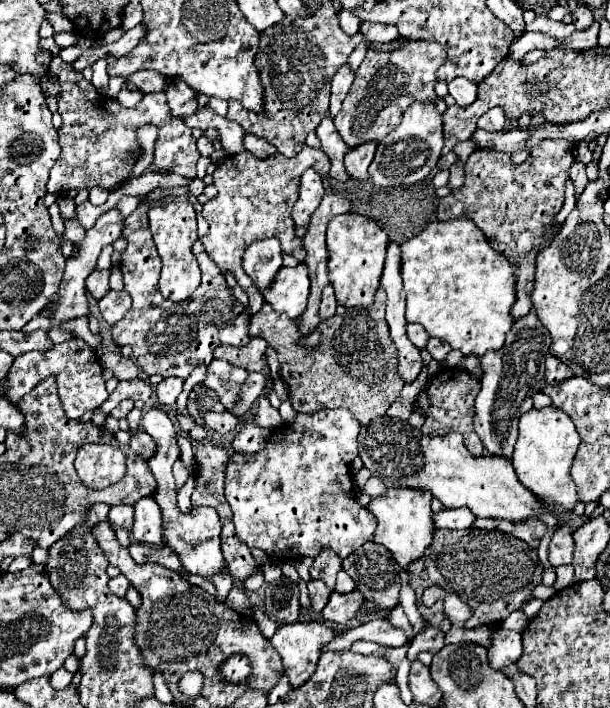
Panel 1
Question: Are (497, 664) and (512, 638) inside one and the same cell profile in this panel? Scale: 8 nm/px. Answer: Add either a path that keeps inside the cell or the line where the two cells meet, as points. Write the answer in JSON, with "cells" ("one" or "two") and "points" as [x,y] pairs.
{"cells":"one","points":[[502,650]]}

